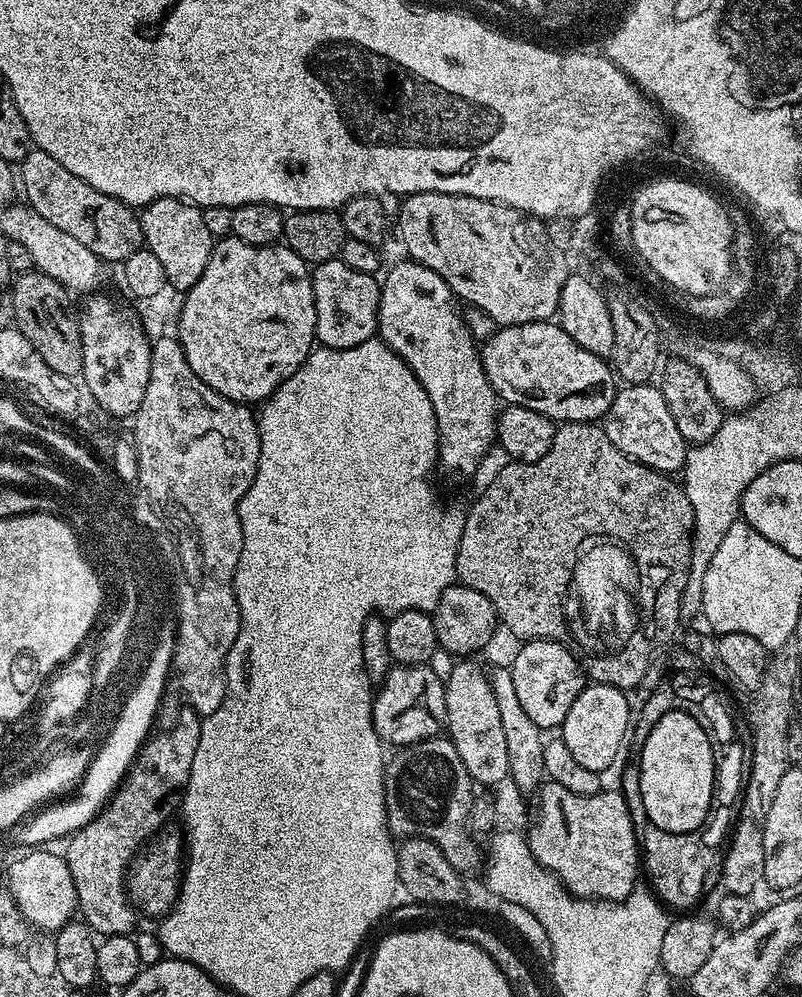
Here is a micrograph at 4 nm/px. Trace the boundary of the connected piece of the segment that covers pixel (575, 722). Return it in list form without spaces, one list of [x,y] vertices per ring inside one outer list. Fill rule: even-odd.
[[[589,683],[574,698],[570,714],[566,714],[562,725],[562,739],[570,746],[570,754],[581,766],[604,774],[616,760],[616,755],[625,747],[630,732],[630,712],[628,700],[623,691],[609,684]]]

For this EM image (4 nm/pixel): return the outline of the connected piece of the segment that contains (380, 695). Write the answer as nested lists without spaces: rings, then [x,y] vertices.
[[[428,664],[393,666],[375,689],[372,721],[381,741],[388,746],[407,746],[439,737],[446,724],[446,694],[442,676]]]

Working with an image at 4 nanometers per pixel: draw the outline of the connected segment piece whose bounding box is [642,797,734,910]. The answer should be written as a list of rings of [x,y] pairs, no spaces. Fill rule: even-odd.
[[[715,797],[711,813],[703,828],[695,832],[667,832],[661,828],[645,827],[642,832],[642,868],[648,871],[651,891],[669,909],[692,910],[704,892],[708,875],[718,864],[718,849],[725,843],[734,818],[726,808],[729,798]],[[720,844],[720,845],[719,845]],[[716,847],[717,852],[716,852]],[[672,907],[672,908],[671,908]]]

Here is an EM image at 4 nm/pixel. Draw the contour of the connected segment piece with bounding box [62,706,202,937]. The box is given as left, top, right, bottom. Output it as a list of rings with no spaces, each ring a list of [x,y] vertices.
[[[181,707],[178,722],[170,730],[157,731],[144,741],[120,787],[96,817],[67,837],[68,849],[63,849],[62,855],[70,866],[70,878],[74,878],[79,915],[101,937],[135,933],[138,912],[126,887],[128,869],[154,833],[163,829],[175,812],[177,815],[182,804],[181,793],[188,786],[190,766],[194,766],[201,723],[202,718],[193,708]]]

